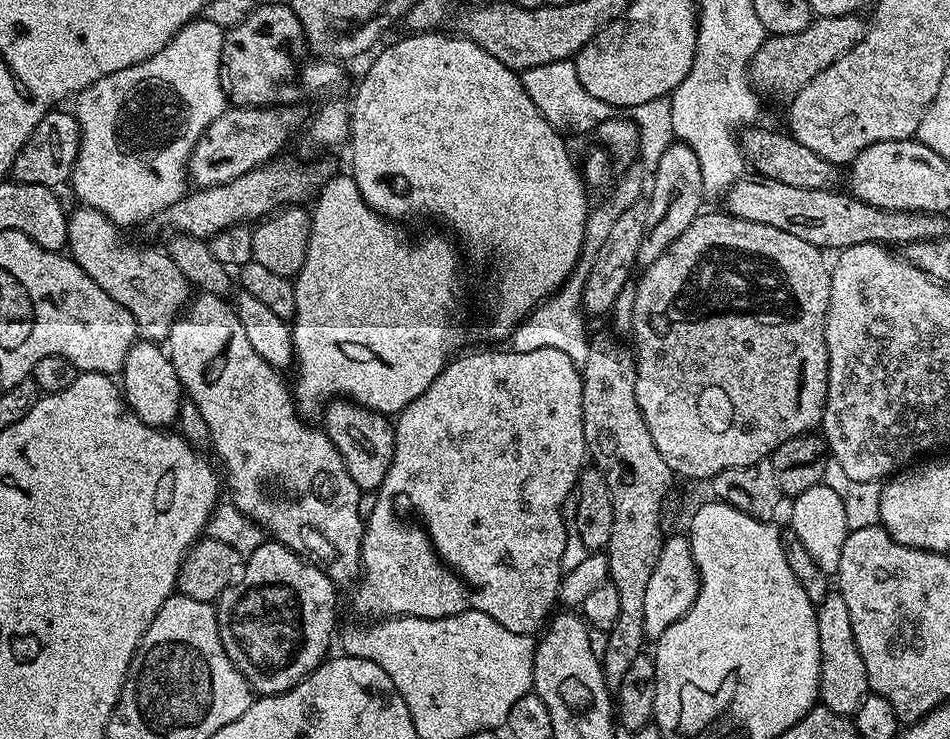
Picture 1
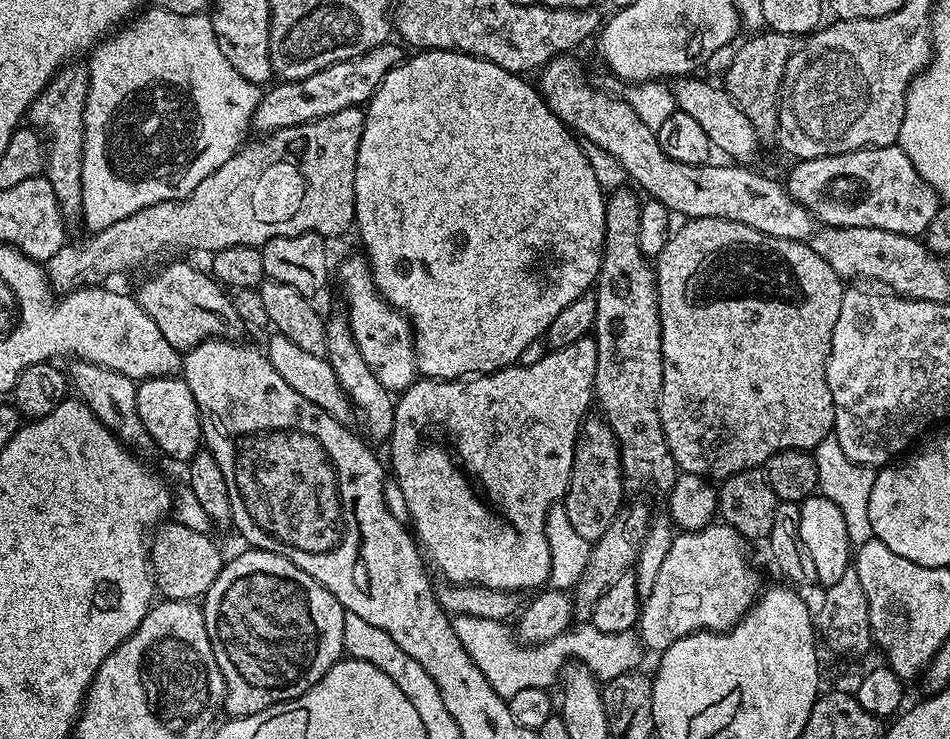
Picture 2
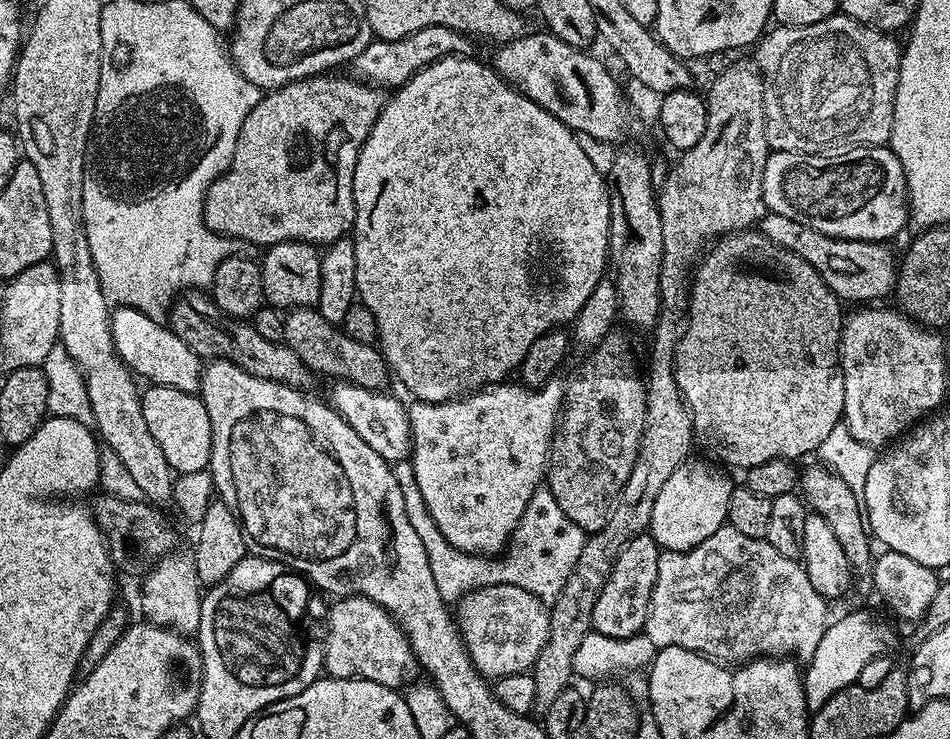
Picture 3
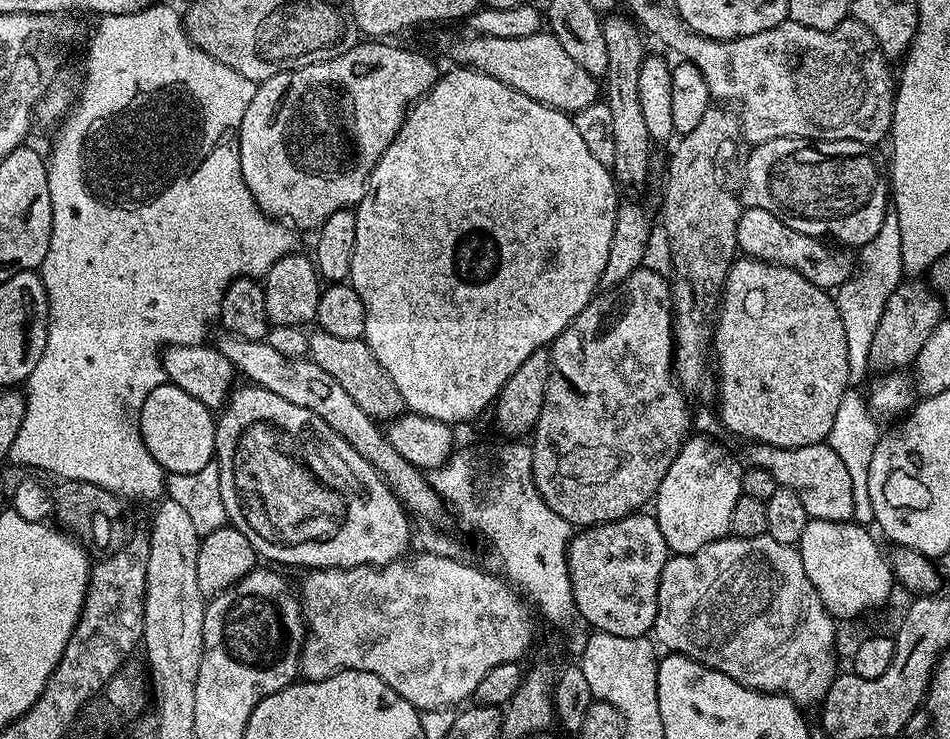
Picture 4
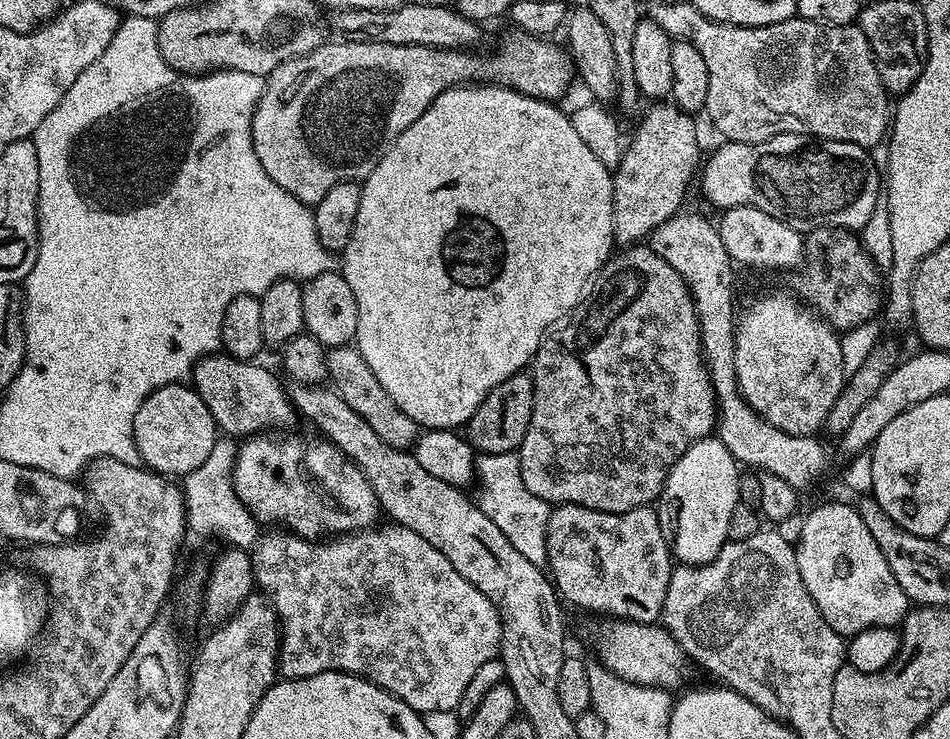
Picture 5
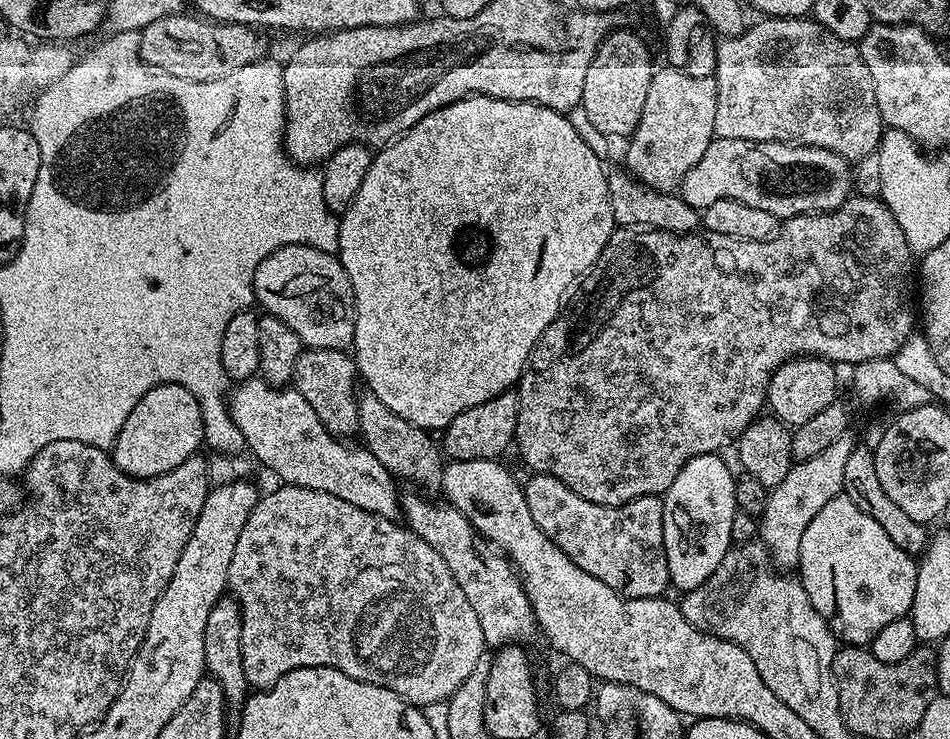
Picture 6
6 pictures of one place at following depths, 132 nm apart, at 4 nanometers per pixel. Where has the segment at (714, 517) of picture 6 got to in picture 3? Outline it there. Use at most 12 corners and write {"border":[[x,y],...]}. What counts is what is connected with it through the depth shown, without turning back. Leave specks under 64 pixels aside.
{"border":[[689,458],[666,478],[650,534],[688,552],[725,527],[734,484]]}

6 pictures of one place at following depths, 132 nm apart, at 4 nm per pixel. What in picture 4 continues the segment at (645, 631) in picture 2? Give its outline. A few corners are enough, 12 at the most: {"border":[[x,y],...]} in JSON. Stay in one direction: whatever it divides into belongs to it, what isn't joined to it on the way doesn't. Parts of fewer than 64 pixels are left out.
{"border":[[799,551],[669,555],[654,640],[819,705],[834,617]]}

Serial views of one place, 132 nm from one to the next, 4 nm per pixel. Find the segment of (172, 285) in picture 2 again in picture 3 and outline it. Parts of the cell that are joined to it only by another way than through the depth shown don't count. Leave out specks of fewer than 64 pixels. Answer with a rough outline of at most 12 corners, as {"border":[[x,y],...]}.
{"border":[[186,292],[170,327],[194,354],[299,390],[314,380],[287,344]]}

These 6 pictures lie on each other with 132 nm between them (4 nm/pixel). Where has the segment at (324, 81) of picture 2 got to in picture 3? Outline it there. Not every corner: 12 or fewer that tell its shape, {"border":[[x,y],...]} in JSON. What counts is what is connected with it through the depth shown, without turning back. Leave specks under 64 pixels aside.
{"border":[[426,26],[397,40],[373,39],[351,61],[369,83],[399,86],[469,37]]}

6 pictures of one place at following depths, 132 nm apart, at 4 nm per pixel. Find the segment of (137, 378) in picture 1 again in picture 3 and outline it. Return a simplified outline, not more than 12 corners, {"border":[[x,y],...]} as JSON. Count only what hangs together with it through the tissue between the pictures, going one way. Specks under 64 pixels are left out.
{"border":[[152,384],[140,397],[173,473],[212,459],[199,395]]}

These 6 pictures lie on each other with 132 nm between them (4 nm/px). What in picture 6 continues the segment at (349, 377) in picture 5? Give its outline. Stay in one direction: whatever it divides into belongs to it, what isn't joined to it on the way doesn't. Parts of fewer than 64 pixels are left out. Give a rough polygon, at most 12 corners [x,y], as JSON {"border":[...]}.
{"border":[[359,397],[363,447],[393,476],[439,489],[446,460],[433,433]]}

